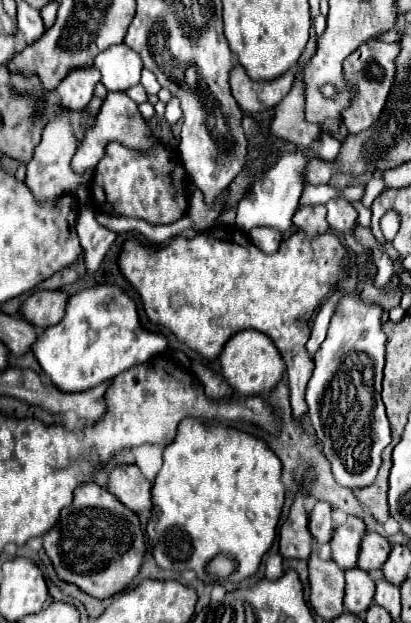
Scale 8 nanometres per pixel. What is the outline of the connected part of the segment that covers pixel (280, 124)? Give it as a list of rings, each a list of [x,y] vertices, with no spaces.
[[[311,26],[311,38],[307,42],[307,48],[303,52],[303,56],[299,58],[297,64],[297,74],[295,74],[295,84],[291,88],[291,92],[285,96],[285,100],[281,102],[281,106],[275,108],[275,118],[271,124],[271,132],[291,140],[297,146],[307,146],[313,138],[317,138],[321,134],[321,128],[317,124],[309,124],[305,120],[305,80],[303,80],[303,72],[305,66],[309,64],[309,60],[313,58],[317,50],[317,34]]]

